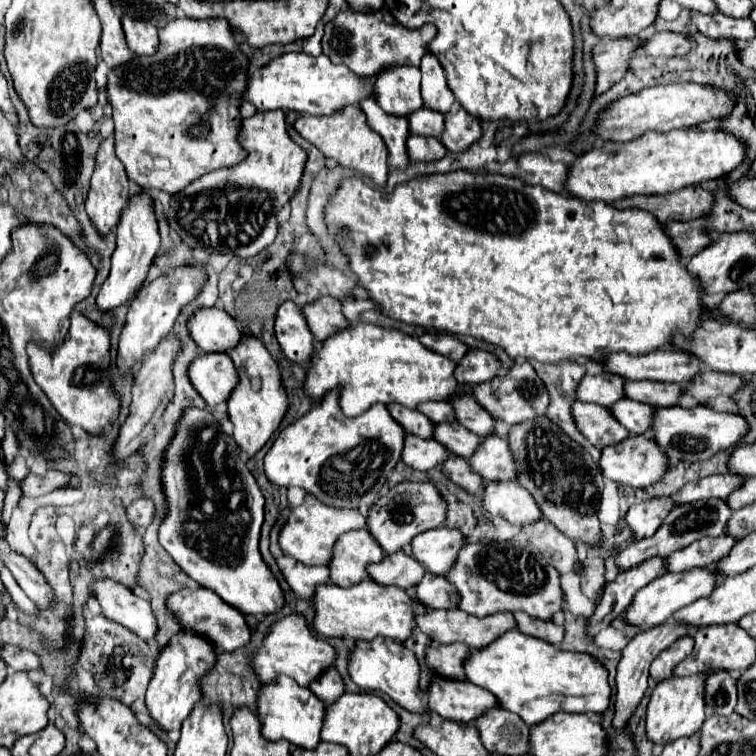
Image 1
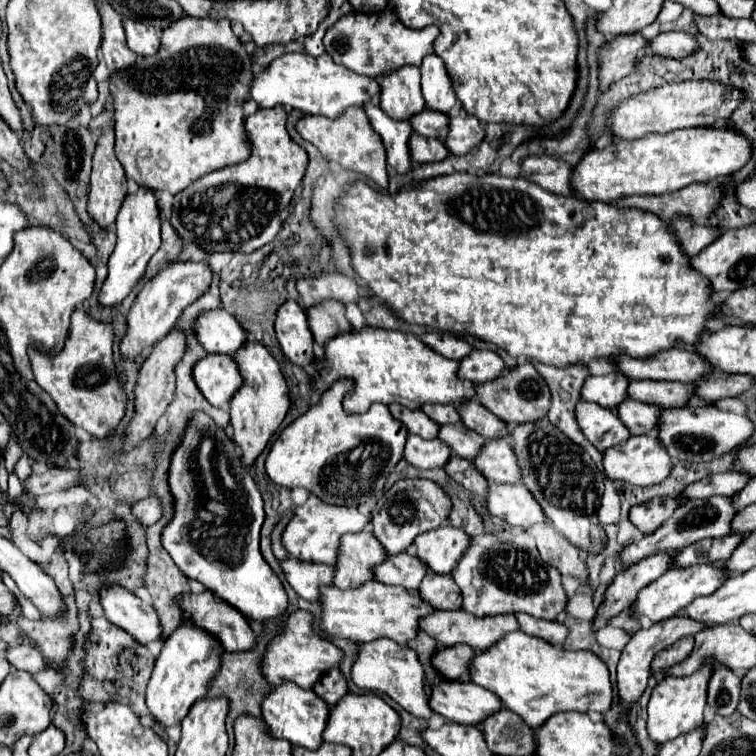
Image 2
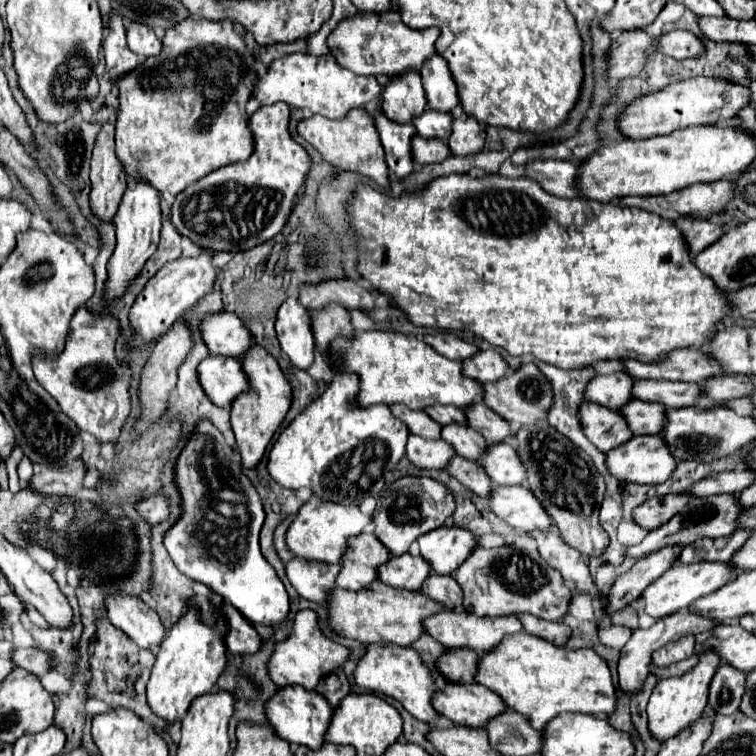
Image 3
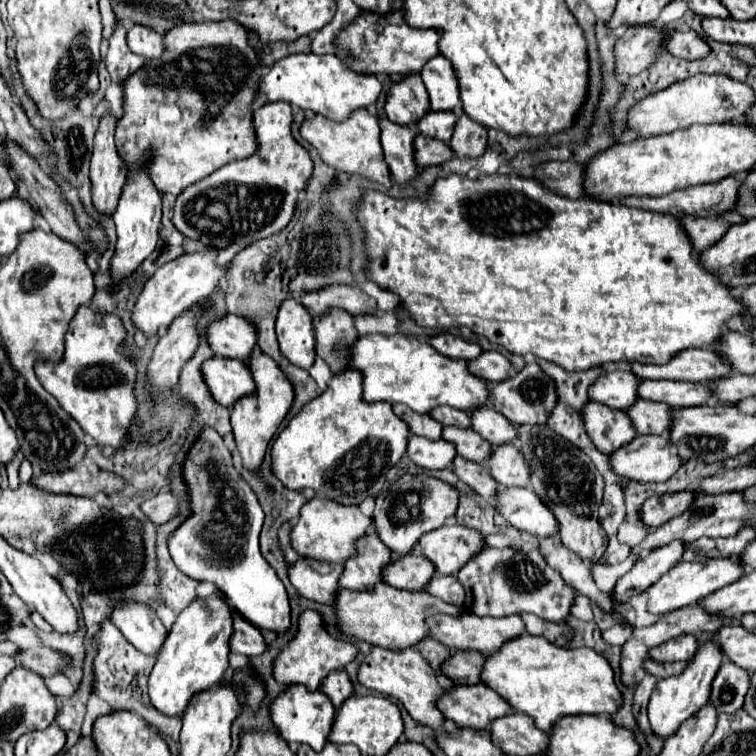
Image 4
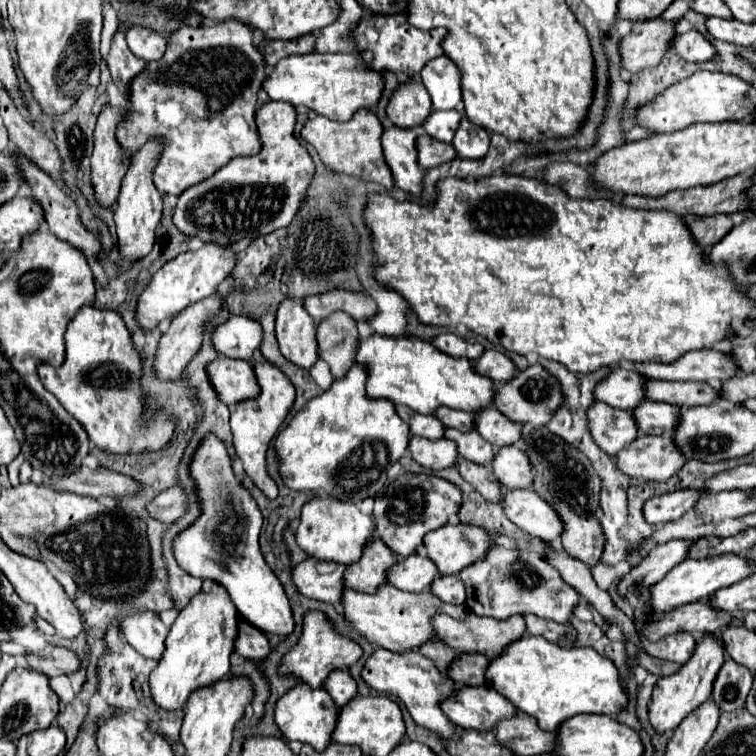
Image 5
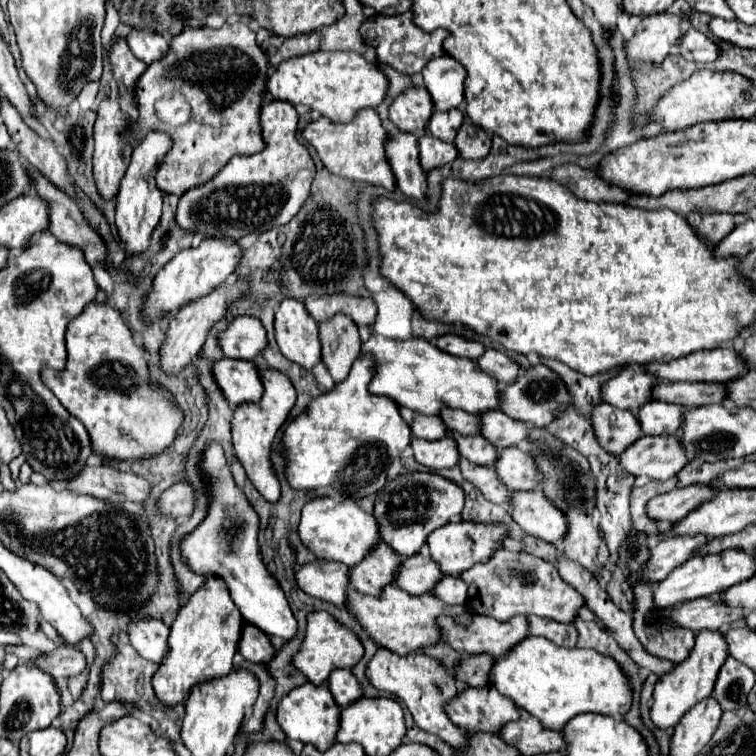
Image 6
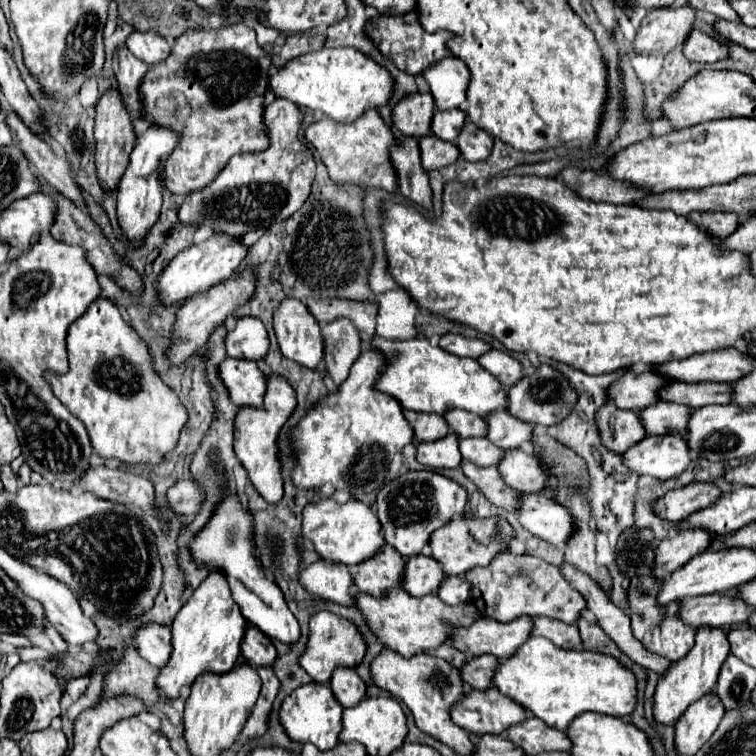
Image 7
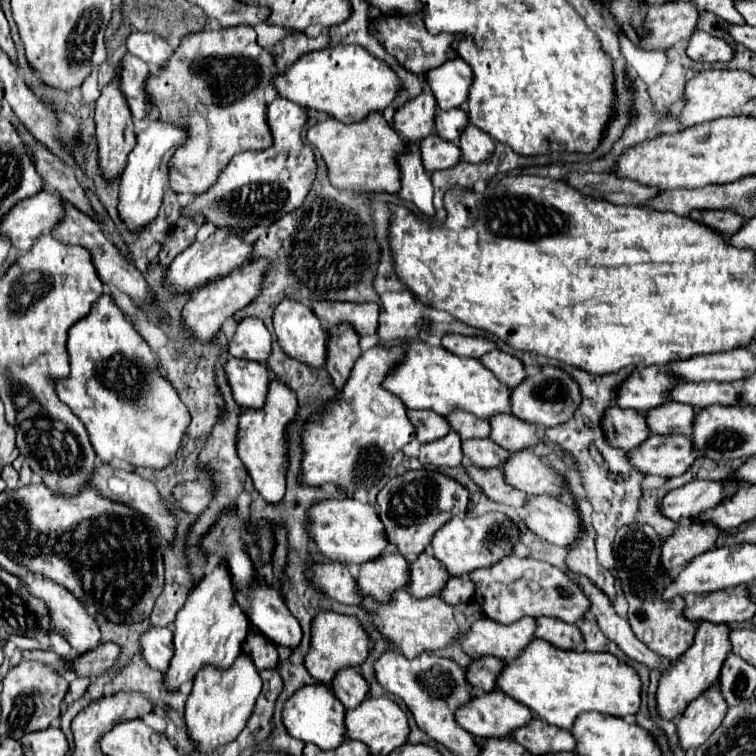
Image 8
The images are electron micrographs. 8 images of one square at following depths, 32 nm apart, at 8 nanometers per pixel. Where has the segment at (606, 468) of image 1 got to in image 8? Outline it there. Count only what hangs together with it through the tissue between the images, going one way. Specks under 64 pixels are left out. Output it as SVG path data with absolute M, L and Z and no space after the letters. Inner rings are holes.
M658 434L650 436L644 444L630 450L630 462L644 474L656 474L664 478L682 476L698 458L694 442L688 436L662 438Z

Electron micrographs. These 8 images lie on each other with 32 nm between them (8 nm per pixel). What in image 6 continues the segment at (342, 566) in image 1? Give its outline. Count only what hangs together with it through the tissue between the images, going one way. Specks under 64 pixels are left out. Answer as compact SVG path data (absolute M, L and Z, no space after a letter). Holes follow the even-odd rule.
M382 544L374 550L374 554L368 554L358 566L354 566L350 572L350 584L364 594L378 596L388 584L394 582L400 566L402 558L388 544Z

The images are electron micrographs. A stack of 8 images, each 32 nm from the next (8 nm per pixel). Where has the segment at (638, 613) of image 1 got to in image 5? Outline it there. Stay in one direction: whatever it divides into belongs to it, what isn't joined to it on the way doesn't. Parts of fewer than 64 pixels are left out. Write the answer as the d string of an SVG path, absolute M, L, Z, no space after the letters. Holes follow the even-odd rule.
M720 554L720 556L710 556L710 558L688 558L682 564L674 566L664 580L660 580L658 584L654 584L650 588L652 594L652 612L660 614L660 612L668 612L674 610L682 604L688 602L696 602L696 600L704 600L708 596L712 596L714 592L732 586L734 582L740 582L742 578L748 578L752 574L752 562L746 556L740 554Z

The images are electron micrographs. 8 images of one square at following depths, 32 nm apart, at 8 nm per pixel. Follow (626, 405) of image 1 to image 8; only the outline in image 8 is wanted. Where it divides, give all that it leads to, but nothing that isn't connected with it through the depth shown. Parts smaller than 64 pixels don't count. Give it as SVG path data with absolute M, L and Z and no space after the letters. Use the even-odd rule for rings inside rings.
M666 402L650 412L646 412L648 426L652 434L682 434L692 436L696 410L686 404Z

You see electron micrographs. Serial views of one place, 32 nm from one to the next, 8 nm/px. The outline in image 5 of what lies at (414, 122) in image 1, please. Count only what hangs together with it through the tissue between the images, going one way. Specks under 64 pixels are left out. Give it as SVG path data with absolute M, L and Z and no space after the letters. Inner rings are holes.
M446 110L446 112L436 112L426 118L426 126L422 128L426 134L430 134L436 140L442 142L452 142L456 128L460 126L462 114L458 110Z

